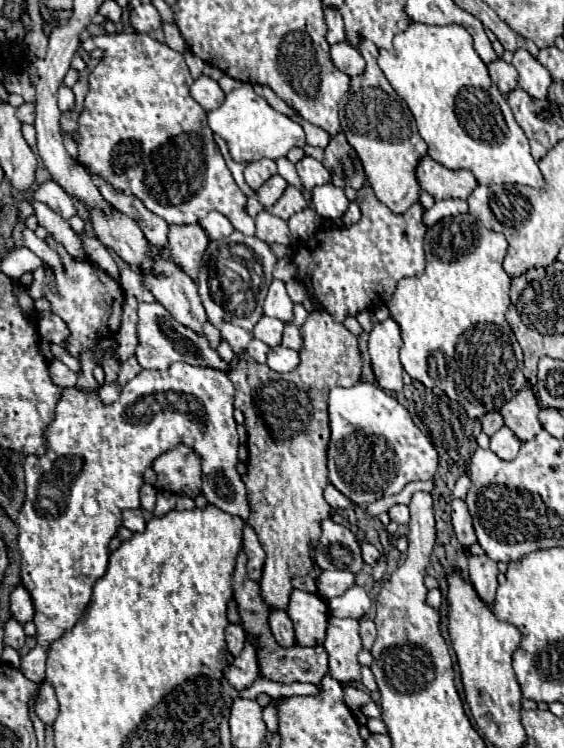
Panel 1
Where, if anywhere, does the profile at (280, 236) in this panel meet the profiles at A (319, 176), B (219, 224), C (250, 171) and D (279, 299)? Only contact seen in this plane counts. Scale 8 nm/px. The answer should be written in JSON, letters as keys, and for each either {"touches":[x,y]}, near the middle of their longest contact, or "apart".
{"A":"apart","B":"apart","C":"apart","D":"apart"}

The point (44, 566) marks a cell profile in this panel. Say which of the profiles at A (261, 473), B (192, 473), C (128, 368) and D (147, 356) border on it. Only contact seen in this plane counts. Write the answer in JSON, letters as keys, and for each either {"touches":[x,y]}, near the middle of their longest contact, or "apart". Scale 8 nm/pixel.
{"A":{"touches":[247,496]},"B":{"touches":[192,451]},"C":{"touches":[132,378]},"D":{"touches":[188,363]}}

